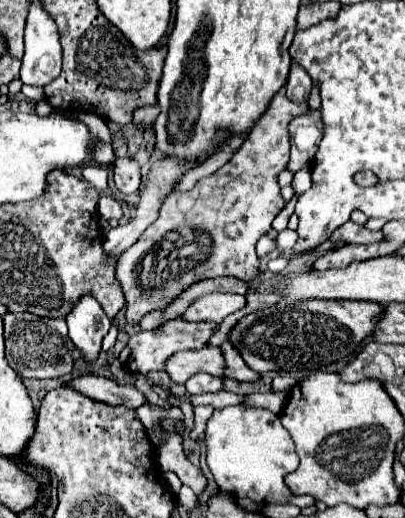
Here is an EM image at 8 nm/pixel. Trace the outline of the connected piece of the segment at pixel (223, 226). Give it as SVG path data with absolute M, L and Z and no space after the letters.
M286 83L272 98L270 108L266 114L256 122L256 128L248 134L246 142L240 150L234 152L232 160L224 164L216 174L202 178L190 192L174 190L162 202L160 216L152 222L144 234L118 258L116 264L116 278L122 284L126 296L126 320L130 324L140 322L140 318L152 310L160 310L198 280L204 278L218 278L218 276L234 276L238 280L250 282L258 276L258 256L256 256L256 242L262 234L270 230L272 220L282 212L286 206L284 198L280 196L278 174L288 164L288 122L296 118L300 112L306 112L308 104L294 104L286 98Z

